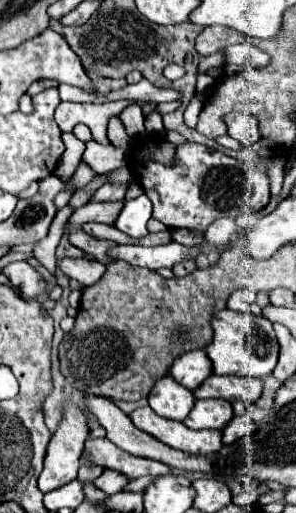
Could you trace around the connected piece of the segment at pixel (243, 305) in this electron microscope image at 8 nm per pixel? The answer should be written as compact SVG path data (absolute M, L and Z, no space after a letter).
M239 289L239 291L231 293L231 297L227 301L227 307L231 311L245 311L247 313L253 303L255 303L255 291L251 291L251 289Z

